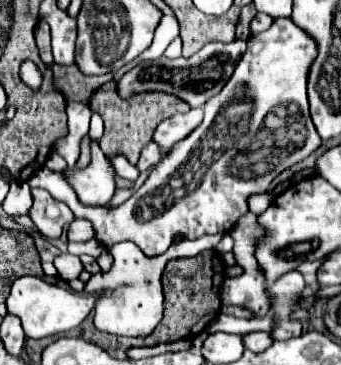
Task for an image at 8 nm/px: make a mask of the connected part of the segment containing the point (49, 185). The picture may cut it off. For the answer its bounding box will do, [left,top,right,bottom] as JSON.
[27,17,321,255]

